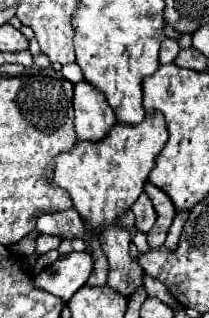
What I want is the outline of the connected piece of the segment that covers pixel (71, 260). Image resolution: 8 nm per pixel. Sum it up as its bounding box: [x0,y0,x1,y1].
[34,252,94,300]

